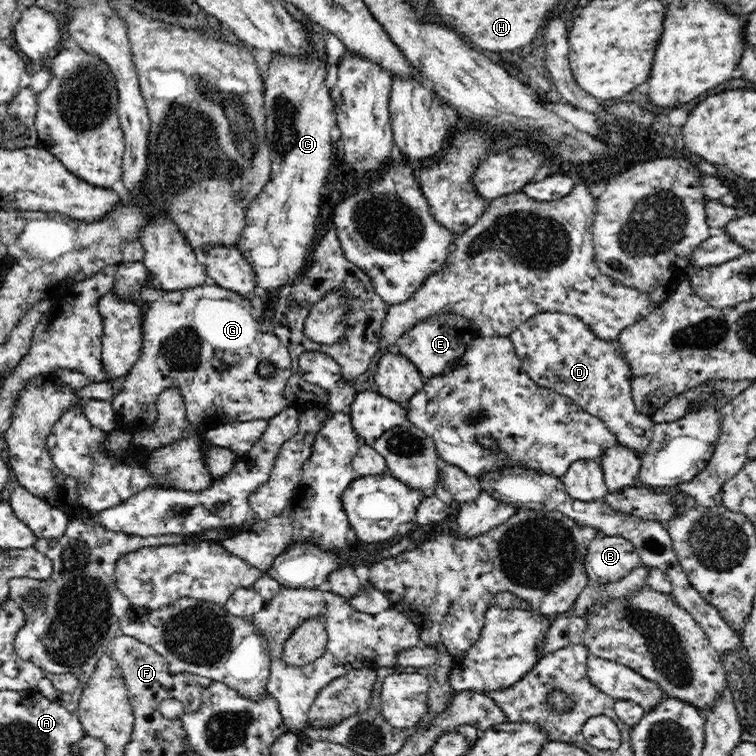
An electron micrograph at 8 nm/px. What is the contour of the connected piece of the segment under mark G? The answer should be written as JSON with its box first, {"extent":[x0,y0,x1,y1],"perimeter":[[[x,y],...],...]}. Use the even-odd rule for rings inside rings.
{"extent":[111,261,292,434],"perimeter":[[[123,261],[117,268],[115,274],[115,280],[112,288],[112,292],[115,294],[115,298],[122,299],[123,302],[132,302],[139,308],[139,322],[142,326],[142,351],[138,362],[134,364],[134,368],[124,376],[124,382],[119,390],[111,399],[111,405],[113,406],[116,416],[122,416],[124,420],[124,427],[126,431],[135,432],[142,429],[152,428],[158,420],[157,416],[157,400],[158,395],[162,394],[164,390],[168,388],[177,388],[182,395],[185,404],[186,420],[189,424],[192,424],[196,431],[202,432],[203,434],[210,429],[215,429],[220,426],[224,426],[228,423],[233,422],[248,422],[252,420],[269,420],[270,417],[274,416],[275,413],[282,412],[290,406],[288,399],[284,398],[284,388],[286,382],[290,380],[292,372],[292,360],[290,358],[289,349],[286,348],[280,341],[279,338],[274,334],[271,325],[263,321],[263,310],[262,305],[258,300],[251,301],[245,296],[240,296],[237,292],[232,289],[222,288],[221,285],[192,285],[191,287],[182,289],[162,289],[152,285],[152,273],[146,268],[142,261]],[[265,362],[269,366],[273,366],[273,373],[269,375],[262,375],[258,368],[260,364]]]}

